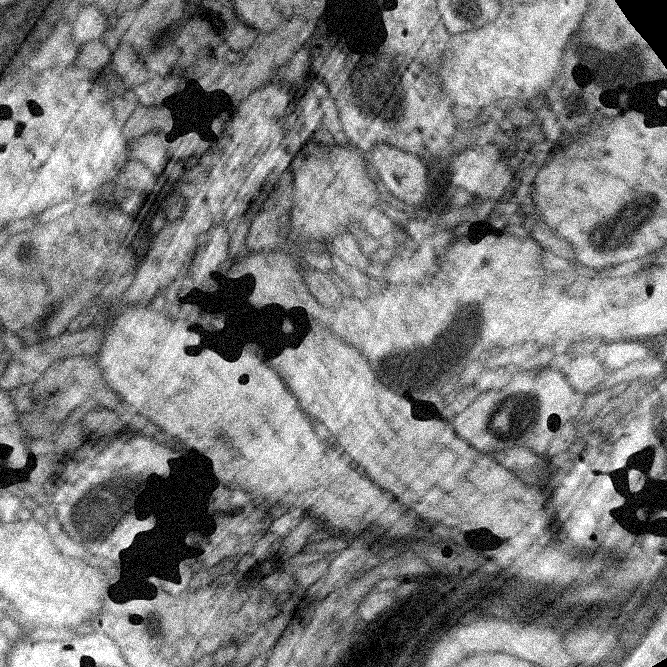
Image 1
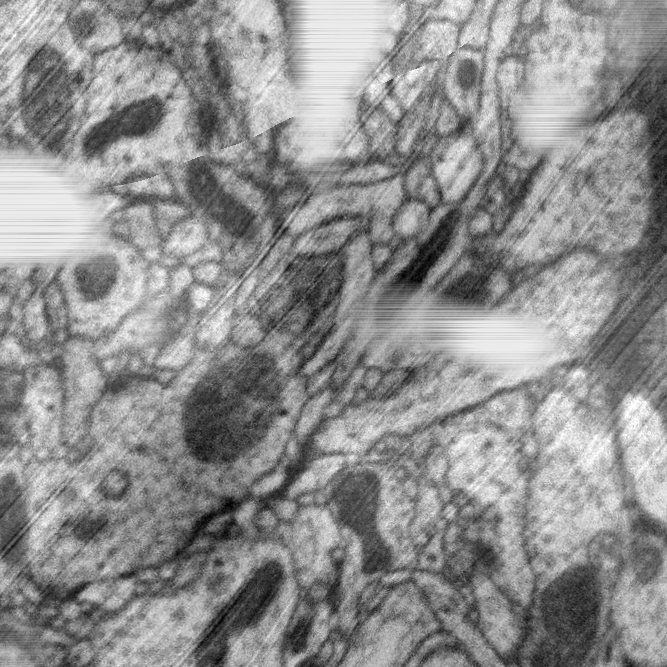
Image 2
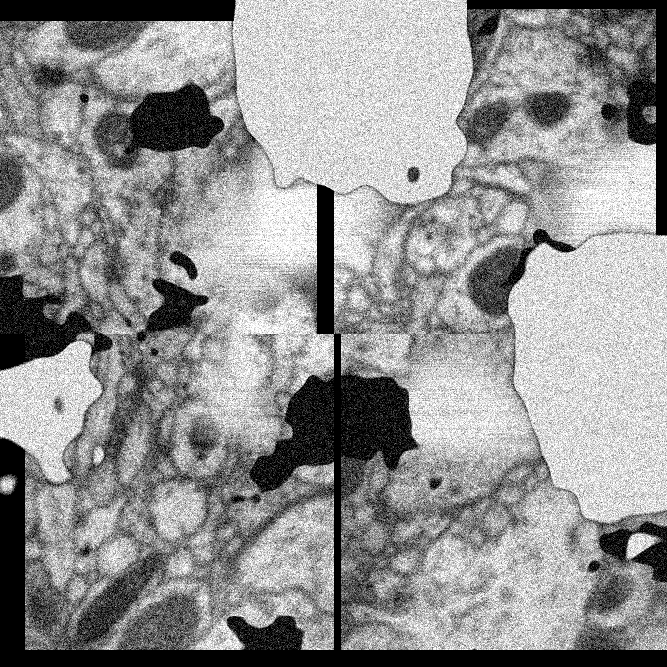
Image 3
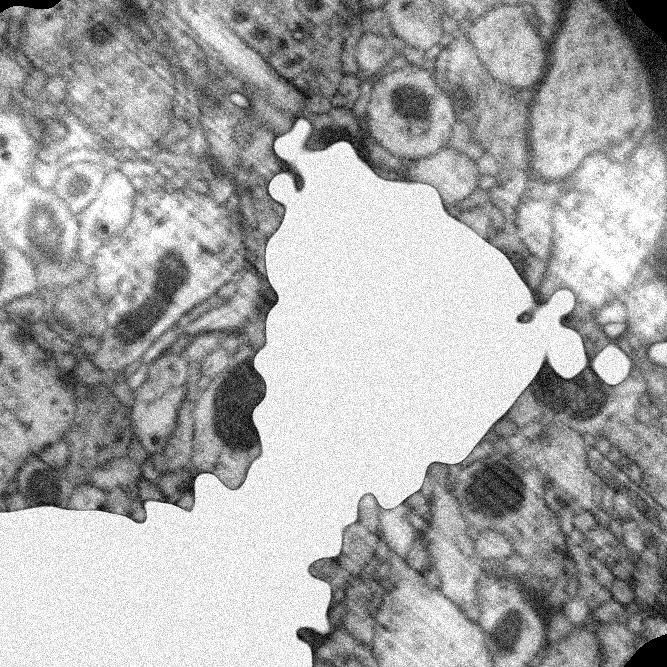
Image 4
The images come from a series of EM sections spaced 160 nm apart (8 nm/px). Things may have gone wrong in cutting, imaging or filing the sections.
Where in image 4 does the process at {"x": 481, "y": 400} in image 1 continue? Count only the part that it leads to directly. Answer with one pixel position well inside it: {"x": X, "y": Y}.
{"x": 446, "y": 178}

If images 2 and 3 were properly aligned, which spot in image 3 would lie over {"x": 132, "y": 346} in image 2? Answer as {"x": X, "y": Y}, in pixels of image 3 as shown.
{"x": 460, "y": 308}

